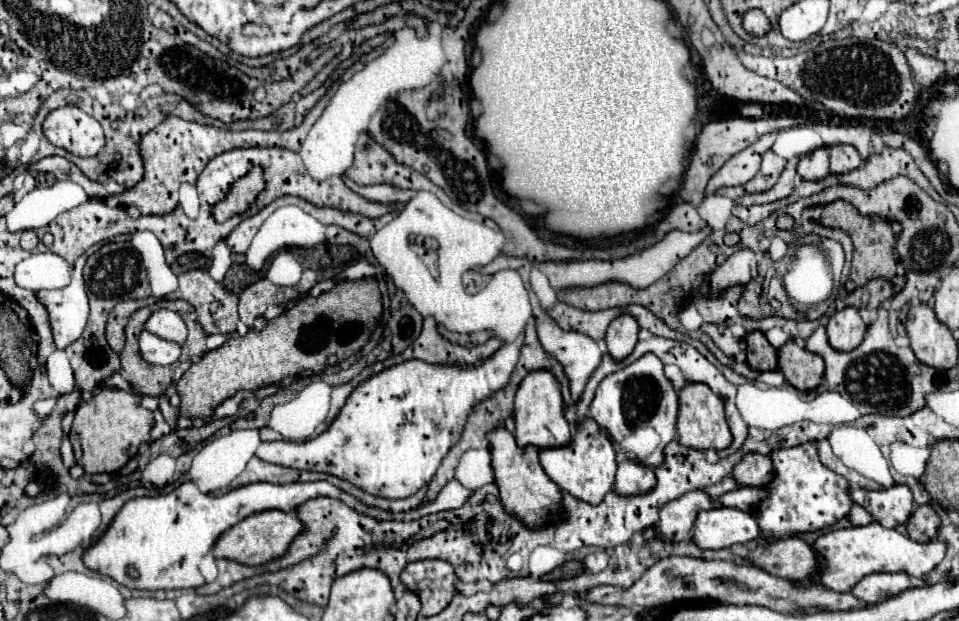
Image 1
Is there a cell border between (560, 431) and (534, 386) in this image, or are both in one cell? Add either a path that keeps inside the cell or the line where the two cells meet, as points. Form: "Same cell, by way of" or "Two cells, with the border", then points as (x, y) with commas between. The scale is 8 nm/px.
Same cell, by way of (558, 431)

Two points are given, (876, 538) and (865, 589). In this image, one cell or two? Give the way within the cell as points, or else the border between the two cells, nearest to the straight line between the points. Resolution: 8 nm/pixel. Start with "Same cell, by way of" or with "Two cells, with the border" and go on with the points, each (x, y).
Two cells, with the border (850, 591), (862, 578), (865, 578), (866, 576), (875, 573), (906, 573), (911, 579)

